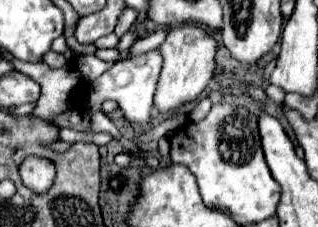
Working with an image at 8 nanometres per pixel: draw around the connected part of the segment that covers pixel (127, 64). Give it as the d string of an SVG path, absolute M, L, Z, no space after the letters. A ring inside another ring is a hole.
M151 50L139 56L133 56L129 60L117 60L111 64L111 68L101 74L95 82L89 86L89 96L85 110L91 110L91 115L99 112L101 104L107 100L117 100L119 108L125 112L125 118L135 124L147 124L151 120L151 106L153 106L153 94L159 80L163 58L159 56L159 50Z

